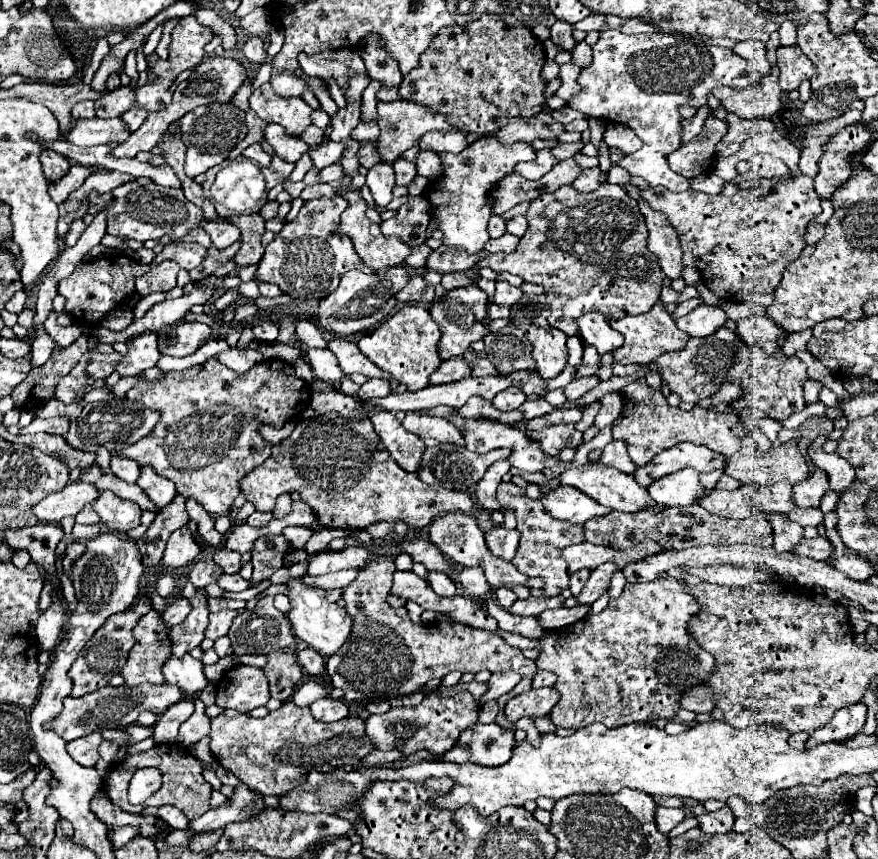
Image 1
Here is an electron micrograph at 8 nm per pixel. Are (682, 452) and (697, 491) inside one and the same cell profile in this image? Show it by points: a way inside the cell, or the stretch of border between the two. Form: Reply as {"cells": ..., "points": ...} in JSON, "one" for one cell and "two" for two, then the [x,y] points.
{"cells":"two","points":[[647,488],[653,481],[687,467],[698,470],[700,474]]}

